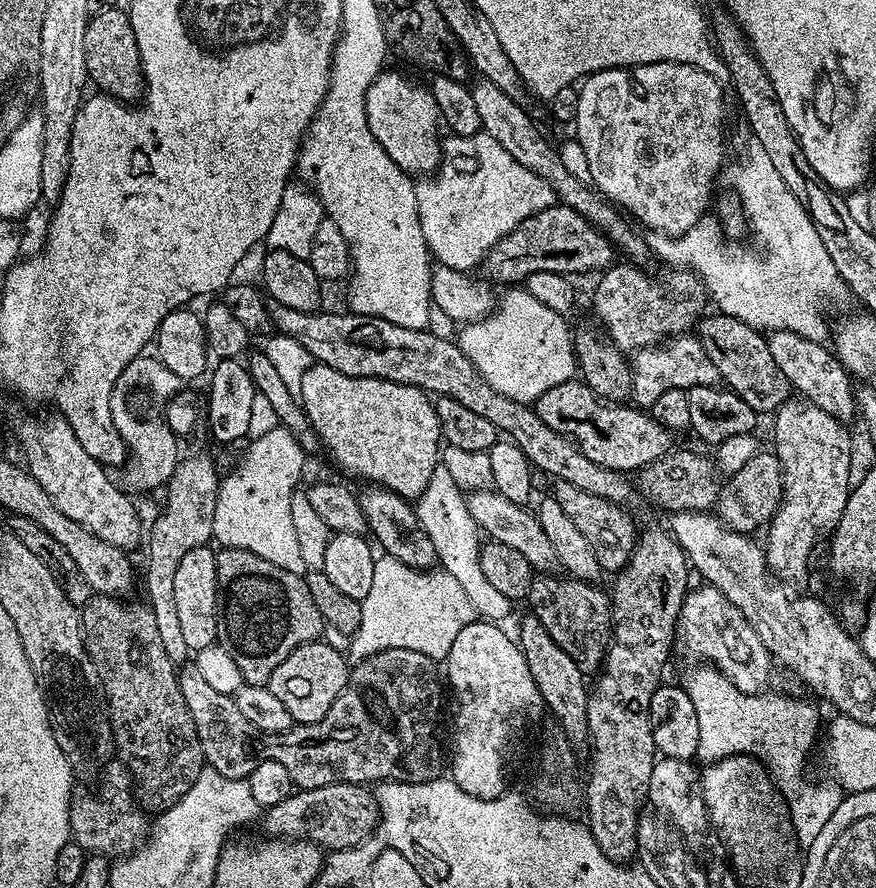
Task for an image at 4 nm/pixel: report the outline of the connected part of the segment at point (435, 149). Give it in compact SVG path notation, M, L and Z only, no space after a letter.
M381 71L368 91L368 125L394 166L413 178L423 178L440 165L442 121L431 87L415 84L400 72Z

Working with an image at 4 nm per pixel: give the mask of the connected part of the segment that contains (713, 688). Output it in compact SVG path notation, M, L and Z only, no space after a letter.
M696 667L700 668L688 673L682 686L690 696L698 719L697 759L711 764L737 754L756 752L760 746L770 749L768 768L771 777L786 801L797 843L807 850L844 797L839 785L814 784L804 774L806 740L822 728L817 706L802 698L787 700L773 690L756 695L743 693L716 668Z

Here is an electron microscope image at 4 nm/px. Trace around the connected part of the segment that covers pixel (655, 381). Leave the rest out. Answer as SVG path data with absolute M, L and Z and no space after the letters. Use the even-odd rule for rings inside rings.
M692 334L674 336L661 343L653 344L650 348L639 349L631 357L630 367L632 370L631 399L640 406L651 406L661 394L666 394L666 390L679 388L687 390L694 386L721 383L718 366L710 362L700 340Z

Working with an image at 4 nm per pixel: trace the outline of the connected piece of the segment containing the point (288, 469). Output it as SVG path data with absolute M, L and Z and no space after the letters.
M282 427L270 430L247 446L248 453L241 458L240 465L220 481L212 540L226 548L252 552L266 562L274 562L274 566L282 566L282 570L290 570L290 574L304 576L309 568L302 560L290 506L291 496L298 491L296 483L304 472L306 454L294 434Z

